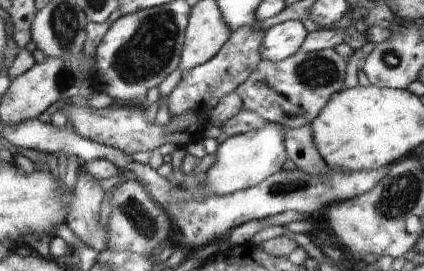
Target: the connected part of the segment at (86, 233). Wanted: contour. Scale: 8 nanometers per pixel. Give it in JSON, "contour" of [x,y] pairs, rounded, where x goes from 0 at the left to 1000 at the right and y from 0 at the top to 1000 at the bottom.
{"contour":[[[191,613],[184,661],[172,697],[170,764],[160,801],[160,838],[179,875],[193,882],[224,919],[241,930],[250,919],[245,889],[250,849],[236,834],[236,753],[245,742],[245,701],[233,668]]]}

